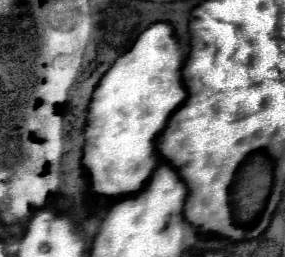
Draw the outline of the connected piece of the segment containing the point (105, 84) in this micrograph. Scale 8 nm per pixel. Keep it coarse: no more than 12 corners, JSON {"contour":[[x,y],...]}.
{"contour":[[172,26],[98,82],[84,128],[92,194],[144,188],[186,100]]}

